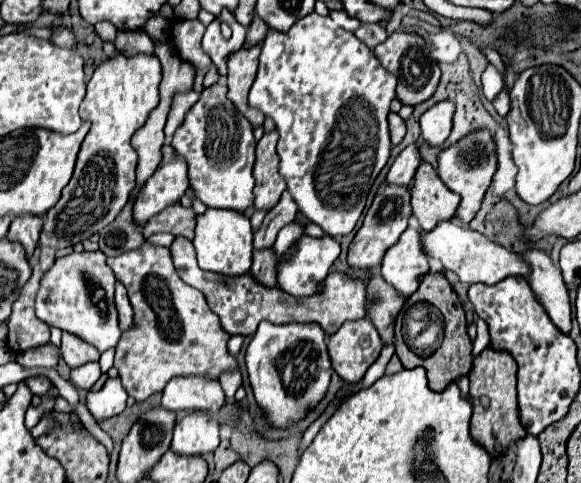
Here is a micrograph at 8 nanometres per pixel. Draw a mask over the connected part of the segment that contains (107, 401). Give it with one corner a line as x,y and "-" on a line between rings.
109,378
99,392
87,394
87,408
97,422
117,416
125,410
125,388
121,386
119,378

